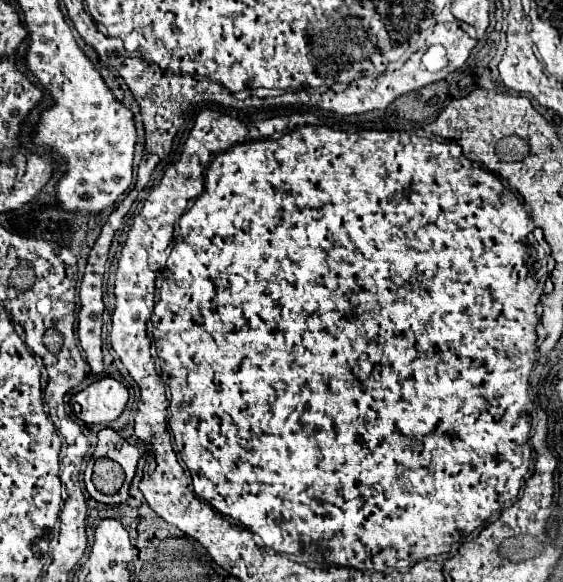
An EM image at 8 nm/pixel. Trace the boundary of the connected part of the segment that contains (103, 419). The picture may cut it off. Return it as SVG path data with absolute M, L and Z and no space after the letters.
M105 377L101 381L91 383L87 389L75 393L71 397L71 411L87 425L109 423L125 411L127 401L127 387L113 377Z

